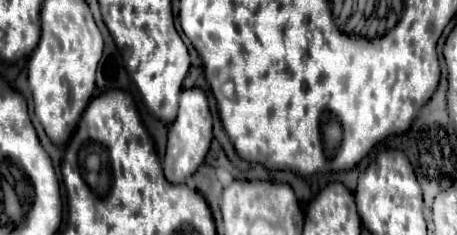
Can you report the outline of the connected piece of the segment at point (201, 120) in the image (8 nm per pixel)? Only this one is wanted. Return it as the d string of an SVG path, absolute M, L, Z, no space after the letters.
M184 89L180 95L180 109L176 121L168 127L168 147L166 147L166 157L164 157L164 175L172 183L184 183L190 179L200 163L204 161L208 149L212 143L212 115L208 109L208 101L202 89Z

